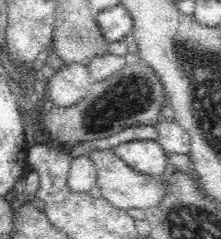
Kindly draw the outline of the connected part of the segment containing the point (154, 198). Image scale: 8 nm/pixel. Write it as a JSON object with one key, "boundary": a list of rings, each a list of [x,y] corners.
{"boundary":[[[93,150],[86,156],[97,166],[98,186],[102,189],[103,198],[119,210],[139,208],[143,211],[145,208],[161,204],[163,196],[167,194],[166,182],[159,177],[149,177],[132,170],[114,150]]]}

